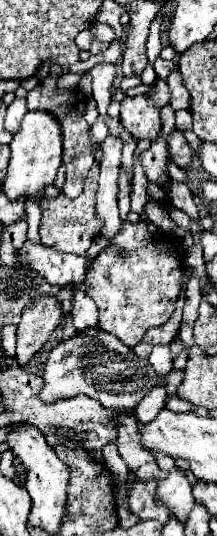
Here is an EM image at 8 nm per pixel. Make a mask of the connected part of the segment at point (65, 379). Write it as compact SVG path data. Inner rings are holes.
M87 329L85 333L77 333L73 339L59 343L47 359L45 375L43 375L43 389L41 399L51 403L59 397L75 397L79 393L101 401L105 407L115 411L133 411L137 403L159 383L163 383L167 395L175 395L179 385L185 379L183 369L171 369L163 381L149 365L149 361L139 359L133 349L123 345L115 335L101 331L101 329Z

